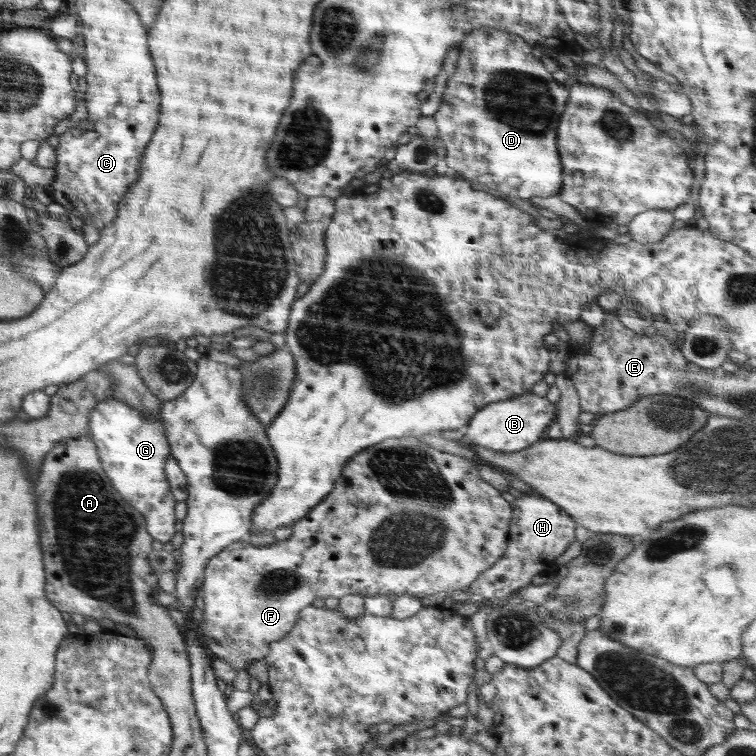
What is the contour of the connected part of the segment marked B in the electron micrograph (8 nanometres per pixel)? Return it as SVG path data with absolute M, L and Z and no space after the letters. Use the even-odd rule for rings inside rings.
M534 393L514 396L514 398L508 398L508 400L500 400L500 402L488 404L488 406L484 406L484 408L481 408L476 412L476 414L468 421L466 428L463 429L465 435L462 440L464 440L464 442L467 441L468 444L473 443L474 445L497 452L519 452L519 450L529 448L543 439L544 431L555 420L556 410L556 404L548 401L544 396Z

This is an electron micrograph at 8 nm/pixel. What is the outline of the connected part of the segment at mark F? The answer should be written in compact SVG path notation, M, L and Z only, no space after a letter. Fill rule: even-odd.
M406 435L400 437L400 440L386 439L374 447L364 449L348 460L340 479L336 480L334 484L334 489L317 506L310 509L303 518L294 523L292 535L288 539L266 546L254 546L243 539L229 544L208 560L200 590L202 598L204 598L204 615L202 624L197 628L202 645L213 657L228 662L236 671L247 669L254 660L263 659L268 654L270 643L284 638L288 632L292 631L292 626L296 624L298 615L304 607L317 604L320 598L324 600L328 596L334 596L341 599L350 594L360 594L364 597L376 594L395 594L396 596L408 594L423 597L440 592L462 592L477 580L480 573L488 570L500 559L507 549L513 514L512 504L508 503L494 486L490 486L488 482L482 480L479 471L476 470L478 464L474 464L474 461L470 462L466 458L430 448L428 444L424 444L424 441L420 441L418 438Z

